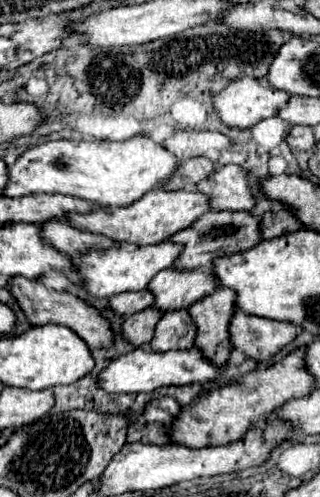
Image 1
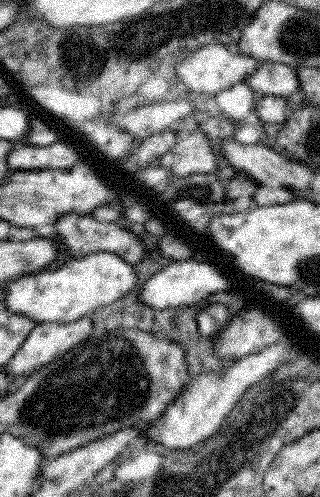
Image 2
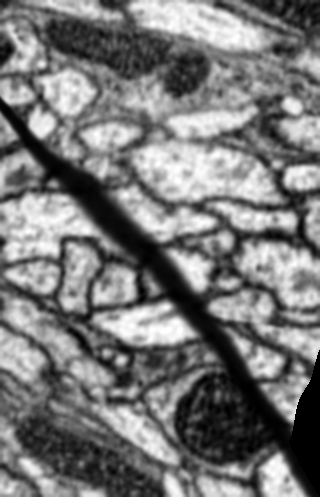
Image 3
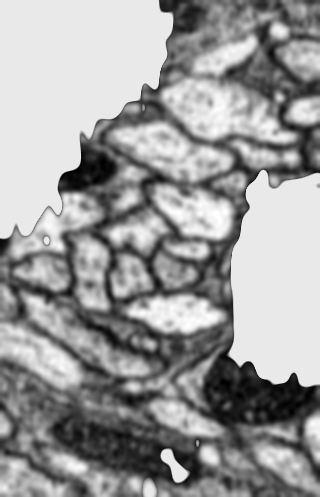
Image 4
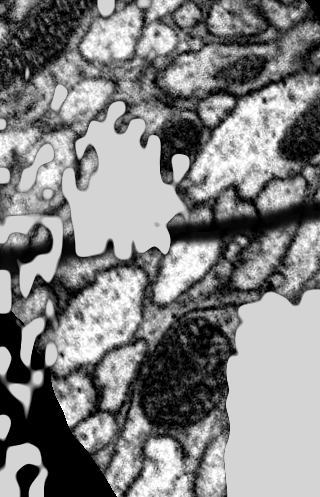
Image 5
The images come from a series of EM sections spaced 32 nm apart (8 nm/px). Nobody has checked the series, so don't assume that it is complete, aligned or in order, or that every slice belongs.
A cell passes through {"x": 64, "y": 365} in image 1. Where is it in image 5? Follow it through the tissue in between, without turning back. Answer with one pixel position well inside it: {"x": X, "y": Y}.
{"x": 107, "y": 315}

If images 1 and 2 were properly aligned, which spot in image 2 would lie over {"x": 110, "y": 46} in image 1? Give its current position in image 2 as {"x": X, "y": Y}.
{"x": 77, "y": 22}

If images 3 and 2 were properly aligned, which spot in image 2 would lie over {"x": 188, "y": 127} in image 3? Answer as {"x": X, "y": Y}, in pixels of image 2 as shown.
{"x": 71, "y": 109}

